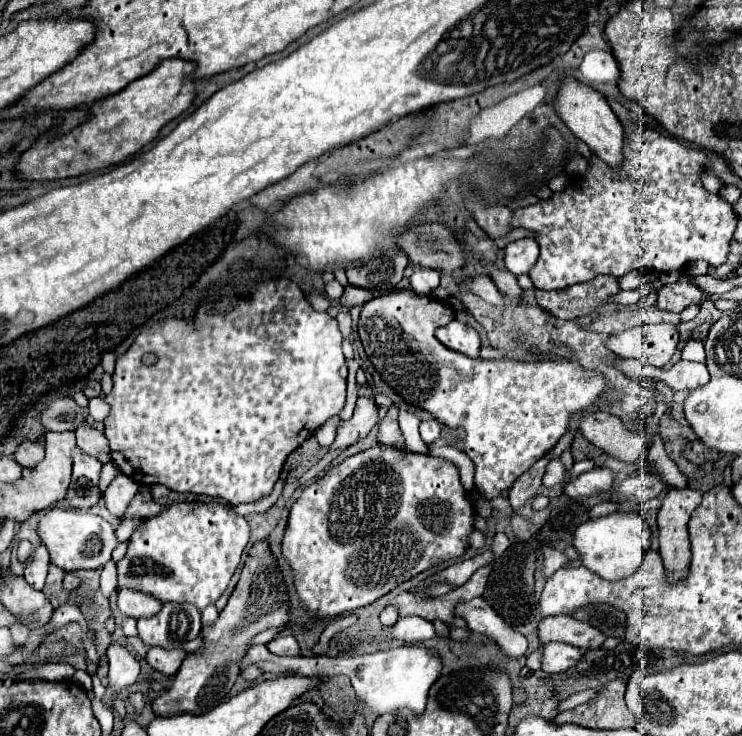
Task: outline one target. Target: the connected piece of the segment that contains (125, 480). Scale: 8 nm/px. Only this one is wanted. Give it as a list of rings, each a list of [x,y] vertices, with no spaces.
[[[118,473],[114,477],[114,481],[108,485],[108,489],[104,491],[104,503],[108,505],[108,511],[116,513],[116,515],[124,513],[126,507],[128,507],[128,503],[136,495],[138,487],[140,485],[134,479],[126,477],[124,473]]]

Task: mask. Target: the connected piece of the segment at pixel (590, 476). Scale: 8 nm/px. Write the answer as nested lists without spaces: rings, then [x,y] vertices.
[[[598,467],[598,469],[586,471],[578,477],[568,479],[564,485],[564,493],[568,497],[584,497],[592,493],[602,493],[610,489],[612,481],[614,481],[614,473],[608,467]]]

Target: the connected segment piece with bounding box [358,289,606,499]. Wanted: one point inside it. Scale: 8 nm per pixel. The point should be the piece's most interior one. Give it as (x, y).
(509, 415)

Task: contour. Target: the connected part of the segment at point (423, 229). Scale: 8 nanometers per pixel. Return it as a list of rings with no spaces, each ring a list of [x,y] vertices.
[[[422,223],[396,237],[396,245],[414,265],[452,273],[464,265],[464,249],[454,233],[438,223]]]

